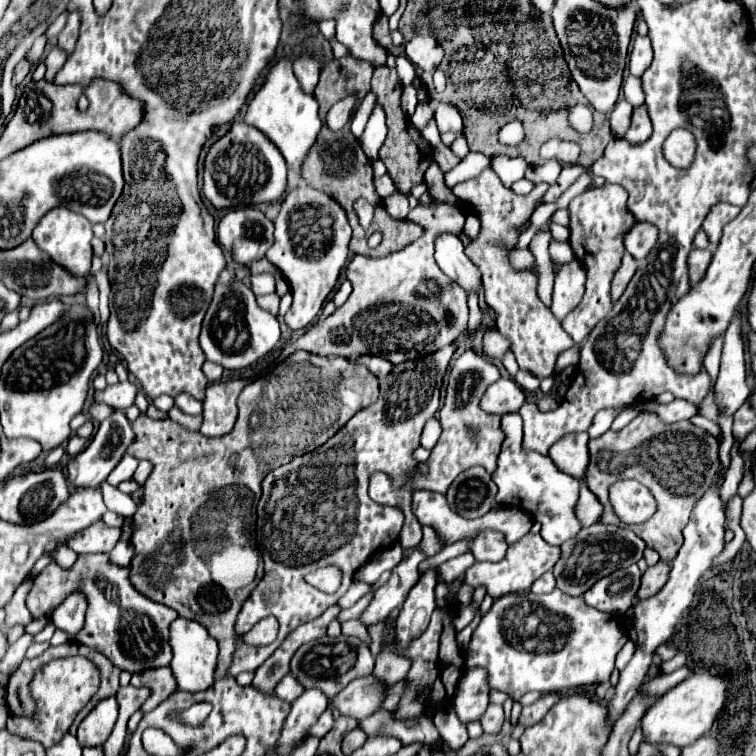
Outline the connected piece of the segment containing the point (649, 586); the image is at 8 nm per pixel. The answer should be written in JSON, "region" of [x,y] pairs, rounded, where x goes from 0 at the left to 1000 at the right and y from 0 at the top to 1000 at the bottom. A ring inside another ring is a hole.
{"region":[[[870,742],[868,747],[862,747],[852,755],[849,774],[847,774],[847,782],[844,782],[847,792],[854,792],[854,790],[870,784],[878,776],[884,758],[886,758],[886,747],[889,747],[886,742]]]}

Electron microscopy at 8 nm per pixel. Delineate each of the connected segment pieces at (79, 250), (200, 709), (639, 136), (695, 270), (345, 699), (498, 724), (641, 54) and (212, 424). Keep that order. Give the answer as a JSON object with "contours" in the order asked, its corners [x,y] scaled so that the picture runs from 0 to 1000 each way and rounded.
{"contours":[[[[69,276],[63,279],[53,295],[48,298],[45,308],[42,308],[42,316],[45,321],[61,332],[66,337],[66,343],[74,348],[74,351],[82,351],[90,361],[95,361],[98,366],[103,369],[111,369],[114,377],[111,377],[111,388],[114,388],[114,401],[119,411],[124,411],[124,419],[127,419],[127,427],[132,427],[131,414],[131,386],[126,374],[124,366],[119,364],[119,351],[122,351],[122,298],[114,287],[93,279],[93,276]]],[[[266,929],[254,933],[250,938],[237,942],[233,951],[241,954],[241,956],[254,960],[263,959],[278,944],[280,933],[275,929]]],[[[854,142],[839,144],[839,149],[836,149],[836,163],[833,163],[833,171],[828,173],[825,184],[828,184],[831,189],[836,189],[836,192],[841,192],[841,189],[849,192],[849,189],[857,187],[860,176],[862,176],[862,163],[860,163],[860,155],[854,152]]],[[[915,329],[910,337],[910,366],[913,366],[913,377],[923,374],[923,369],[929,369],[937,348],[939,348],[939,332],[937,329]]],[[[487,893],[487,898],[471,898],[460,909],[455,909],[437,927],[437,935],[447,938],[452,946],[463,946],[479,954],[503,935],[505,914],[508,909],[492,893]]],[[[646,933],[646,938],[638,946],[635,956],[640,962],[640,970],[659,970],[664,964],[664,956],[667,956],[664,933]]],[[[841,46],[839,60],[836,60],[836,70],[833,70],[833,81],[831,81],[831,94],[839,102],[847,102],[862,83],[862,62],[860,62],[860,52],[857,49],[847,49]]],[[[302,501],[286,504],[272,512],[267,565],[265,573],[272,578],[291,578],[310,565],[312,557],[312,528],[331,501]]]]}

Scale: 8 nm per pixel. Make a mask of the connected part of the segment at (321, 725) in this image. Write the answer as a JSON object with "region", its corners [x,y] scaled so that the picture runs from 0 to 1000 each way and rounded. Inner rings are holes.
{"region":[[[431,938],[423,948],[421,948],[421,954],[410,962],[410,967],[407,967],[407,972],[410,975],[429,975],[437,964],[439,964],[439,959],[442,959],[442,951],[439,951],[439,940],[437,938]]]}

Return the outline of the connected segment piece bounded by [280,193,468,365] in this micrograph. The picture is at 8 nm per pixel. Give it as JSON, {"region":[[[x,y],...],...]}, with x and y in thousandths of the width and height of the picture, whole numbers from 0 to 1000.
{"region":[[[519,255],[505,263],[513,284],[519,290],[534,292],[537,287],[556,298],[561,311],[548,321],[537,324],[532,332],[516,335],[505,343],[489,343],[481,337],[468,337],[458,351],[458,369],[466,374],[466,388],[460,398],[434,417],[426,427],[413,430],[392,451],[381,454],[370,475],[378,475],[392,462],[402,462],[418,470],[452,470],[471,475],[479,467],[505,470],[516,480],[526,483],[540,475],[553,475],[558,470],[574,467],[579,459],[603,451],[619,433],[619,403],[616,385],[587,366],[574,348],[574,313],[593,306],[606,311],[615,296],[611,276],[595,269],[569,263],[569,269],[553,269],[542,279],[540,261],[532,255]]]}

